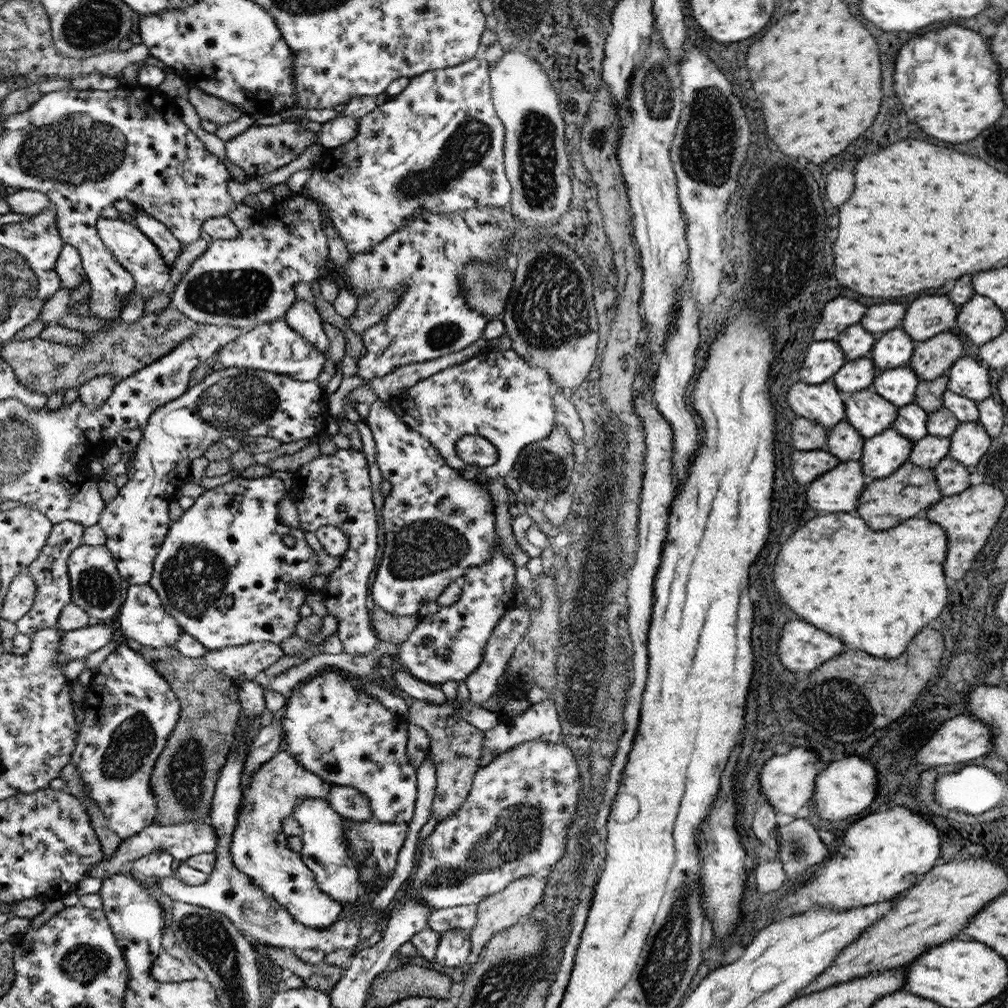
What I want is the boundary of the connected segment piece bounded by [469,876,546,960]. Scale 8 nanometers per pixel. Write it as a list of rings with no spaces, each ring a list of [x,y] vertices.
[[[523,876],[521,879],[513,880],[504,891],[484,899],[477,908],[478,922],[470,933],[471,959],[476,960],[481,955],[485,945],[493,939],[497,932],[513,927],[522,916],[532,914],[532,910],[536,910],[534,906],[540,902],[544,894],[544,888],[546,888],[545,877]]]

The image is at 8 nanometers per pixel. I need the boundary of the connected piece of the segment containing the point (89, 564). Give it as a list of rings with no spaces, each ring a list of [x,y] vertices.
[[[86,544],[77,546],[67,558],[68,576],[71,584],[71,603],[86,611],[92,618],[98,620],[110,620],[124,602],[126,582],[122,580],[121,574],[116,570],[117,562],[112,558],[113,553],[105,547],[88,546]]]

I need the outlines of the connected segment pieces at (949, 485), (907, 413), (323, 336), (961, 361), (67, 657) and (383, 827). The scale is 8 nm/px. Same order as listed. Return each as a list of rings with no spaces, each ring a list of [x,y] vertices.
[[[945,457],[934,467],[937,486],[943,497],[960,494],[970,487],[971,471],[958,460]]]
[[[912,402],[899,407],[896,420],[891,428],[908,438],[908,440],[915,442],[928,434],[928,419],[929,412]]]
[[[296,300],[284,318],[306,340],[316,346],[323,355],[329,350],[329,337],[317,308],[309,301]]]
[[[960,357],[947,372],[948,390],[977,402],[991,397],[988,372],[988,367],[978,358]]]
[[[101,622],[91,627],[63,631],[57,663],[64,661],[65,664],[68,664],[74,659],[88,656],[104,648],[106,644],[110,644],[118,634],[116,624],[107,625]]]
[[[345,819],[343,831],[347,834],[347,843],[351,852],[349,863],[352,863],[354,856],[358,867],[364,860],[366,850],[372,850],[372,856],[376,858],[376,866],[378,866],[377,878],[388,882],[400,861],[400,852],[409,834],[409,823]]]

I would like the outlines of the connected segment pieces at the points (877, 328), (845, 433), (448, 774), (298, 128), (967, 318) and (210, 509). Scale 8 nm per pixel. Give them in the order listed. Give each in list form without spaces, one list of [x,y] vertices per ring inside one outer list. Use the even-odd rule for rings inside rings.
[[[902,303],[880,304],[867,308],[866,316],[859,322],[868,332],[875,335],[900,328],[906,314],[907,305]]]
[[[846,420],[829,429],[824,449],[841,462],[860,461],[865,438]]]
[[[409,698],[408,719],[412,724],[424,728],[430,737],[430,758],[437,778],[435,795],[431,806],[438,823],[463,805],[473,785],[478,763],[482,758],[484,731],[479,730],[461,717],[454,704],[430,704],[423,700]]]
[[[293,119],[276,126],[254,125],[234,138],[225,139],[227,158],[243,168],[248,176],[257,178],[268,172],[274,172],[296,160],[306,148],[319,142],[319,135]]]
[[[975,294],[970,302],[959,306],[955,326],[980,346],[1000,336],[1007,328],[1007,322],[993,300]]]
[[[246,475],[240,476],[224,486],[218,486],[212,490],[206,490],[204,494],[194,500],[194,504],[189,510],[184,511],[182,517],[176,522],[171,522],[170,531],[164,538],[158,554],[153,562],[153,575],[148,584],[156,590],[158,597],[161,599],[163,609],[173,616],[180,625],[182,632],[193,636],[203,644],[207,650],[218,650],[226,647],[241,647],[248,643],[265,643],[282,644],[290,636],[297,634],[297,625],[301,622],[300,607],[305,604],[306,597],[315,589],[310,585],[312,576],[315,575],[319,567],[319,556],[316,551],[309,545],[311,540],[301,528],[290,528],[282,524],[280,520],[280,510],[278,505],[284,499],[284,495],[293,494],[295,487],[285,486],[282,480],[273,476],[262,478],[250,478]],[[290,535],[294,537],[294,547],[288,547],[283,542],[283,537]]]

